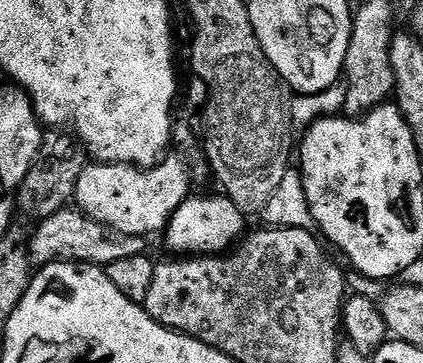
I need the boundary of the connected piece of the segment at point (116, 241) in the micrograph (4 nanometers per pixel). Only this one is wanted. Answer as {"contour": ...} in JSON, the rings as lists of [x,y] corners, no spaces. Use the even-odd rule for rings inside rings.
{"contour":[[[65,207],[58,210],[56,214],[50,215],[48,218],[41,220],[31,230],[28,246],[28,256],[33,266],[48,265],[52,261],[76,261],[80,265],[99,265],[107,267],[110,263],[118,263],[118,259],[130,259],[134,255],[144,253],[146,247],[145,238],[135,237],[134,235],[122,235],[118,231],[114,231],[110,227],[106,227],[102,223],[98,223],[94,219],[90,219],[86,214],[80,212],[75,207]]]}

